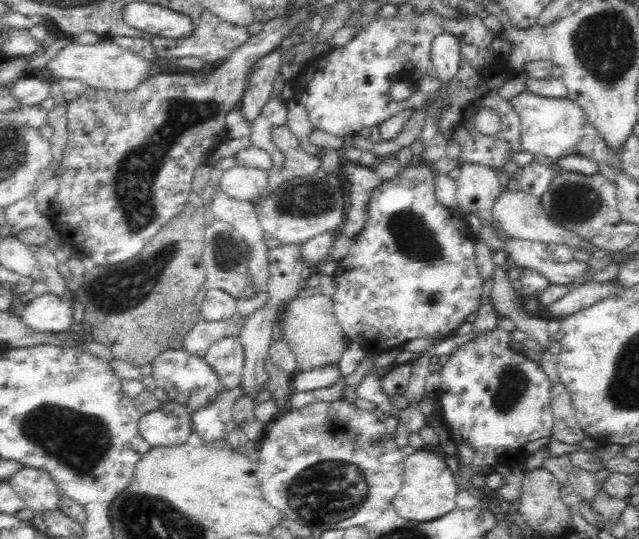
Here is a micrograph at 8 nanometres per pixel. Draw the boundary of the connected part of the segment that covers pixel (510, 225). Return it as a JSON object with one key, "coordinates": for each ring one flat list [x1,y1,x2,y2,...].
{"coordinates":[[503,191,495,203,493,219,497,225,502,227,509,238,546,243,548,246,560,243,574,250,587,249,587,251,591,251,591,257,602,257,602,255,607,256,614,254,614,252,608,252,597,246,591,245,583,239,583,236,576,234,575,231,571,231,555,223,555,221,549,217,547,211,542,207,542,199,525,192]]}

